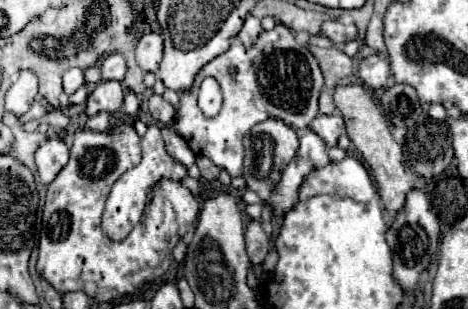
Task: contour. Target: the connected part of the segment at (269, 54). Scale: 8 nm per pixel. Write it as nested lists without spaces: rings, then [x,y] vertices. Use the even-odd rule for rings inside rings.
[[[277,24],[271,32],[261,32],[253,48],[245,48],[237,38],[231,48],[219,58],[211,60],[195,78],[191,92],[179,92],[181,110],[175,116],[173,130],[193,148],[197,156],[207,156],[219,168],[225,168],[231,176],[243,174],[243,136],[265,118],[279,118],[293,130],[303,132],[309,122],[319,114],[319,94],[323,88],[323,76],[315,56],[301,44],[297,44],[293,32]],[[235,66],[235,78],[229,76],[229,68]],[[205,78],[215,78],[223,92],[221,112],[207,118],[197,106],[199,86]]]

